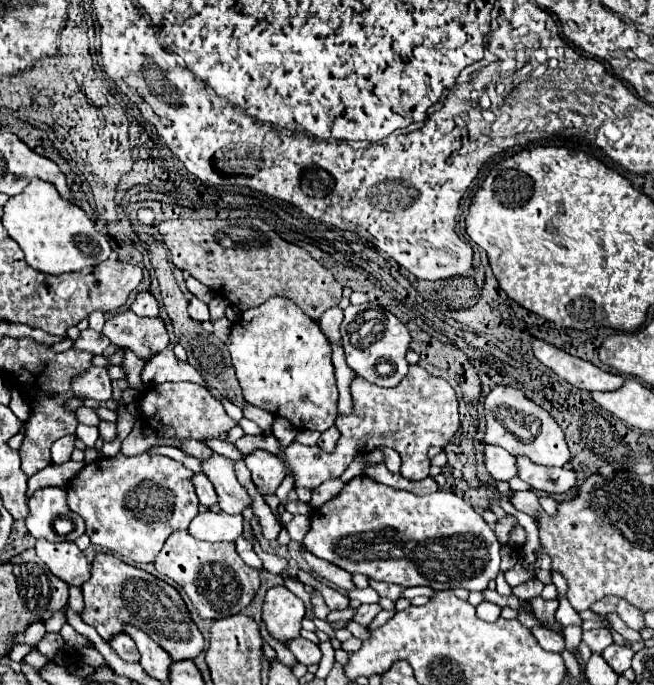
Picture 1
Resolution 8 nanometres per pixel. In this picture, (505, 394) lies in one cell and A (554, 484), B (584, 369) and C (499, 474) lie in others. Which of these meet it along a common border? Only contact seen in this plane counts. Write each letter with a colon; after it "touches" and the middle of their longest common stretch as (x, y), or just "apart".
A: touches (541, 464)
B: apart
C: touches (502, 448)

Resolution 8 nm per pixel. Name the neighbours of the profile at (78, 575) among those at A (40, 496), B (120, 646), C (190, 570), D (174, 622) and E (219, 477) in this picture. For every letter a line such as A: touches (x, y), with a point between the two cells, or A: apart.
A: touches (43, 538)
B: apart
C: apart
D: touches (89, 576)
E: apart

